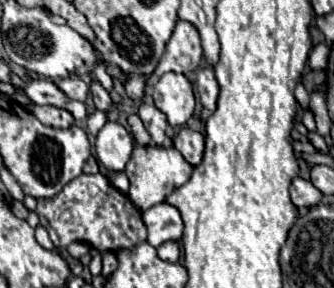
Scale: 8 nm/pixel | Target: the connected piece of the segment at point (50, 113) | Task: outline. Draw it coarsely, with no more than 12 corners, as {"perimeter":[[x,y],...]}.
{"perimeter":[[37,106],[31,110],[45,126],[69,128],[75,124],[67,110]]}

